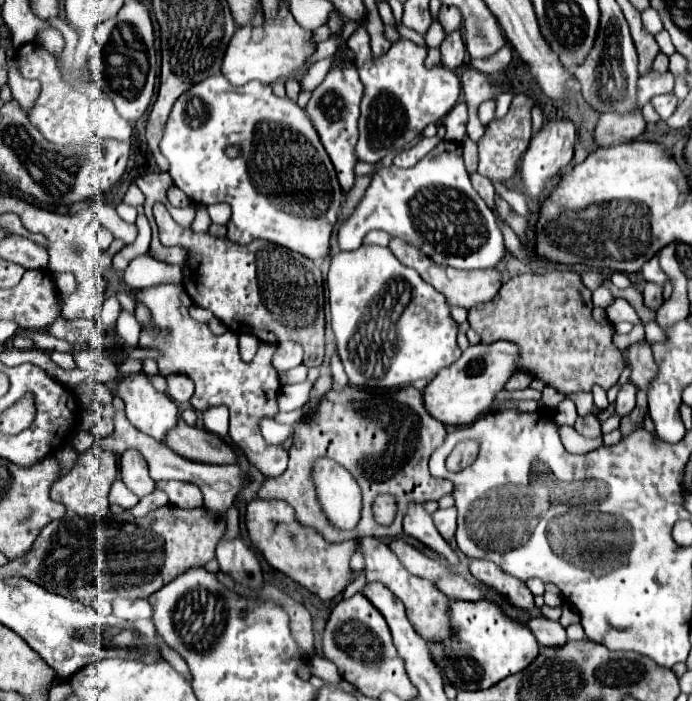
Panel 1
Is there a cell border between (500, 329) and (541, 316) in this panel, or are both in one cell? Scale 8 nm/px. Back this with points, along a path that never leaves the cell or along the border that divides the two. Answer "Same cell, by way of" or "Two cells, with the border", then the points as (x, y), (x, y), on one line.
Same cell, by way of (521, 326)

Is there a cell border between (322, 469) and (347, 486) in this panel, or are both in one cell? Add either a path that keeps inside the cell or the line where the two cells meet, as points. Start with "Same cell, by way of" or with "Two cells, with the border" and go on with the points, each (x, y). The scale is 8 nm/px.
Same cell, by way of (333, 480)

